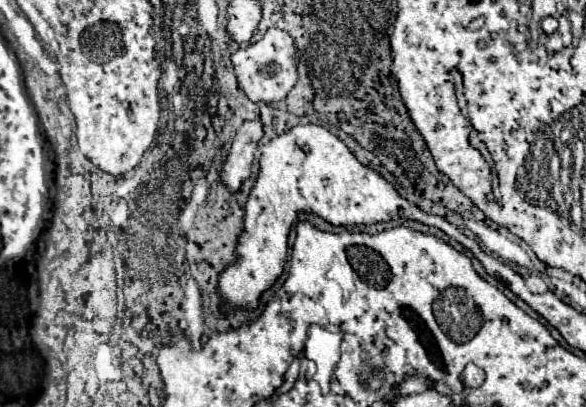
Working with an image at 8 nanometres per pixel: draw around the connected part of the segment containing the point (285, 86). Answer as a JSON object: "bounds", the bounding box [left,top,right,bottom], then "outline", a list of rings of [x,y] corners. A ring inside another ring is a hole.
{"bounds":[231,28,297,102],"outline":[[[271,28],[263,34],[263,38],[255,44],[249,44],[247,48],[241,48],[231,54],[233,72],[237,76],[239,88],[245,92],[245,96],[251,102],[277,102],[287,96],[287,92],[297,82],[297,70],[295,70],[295,46],[291,42],[289,34],[283,34],[279,28]]]}

